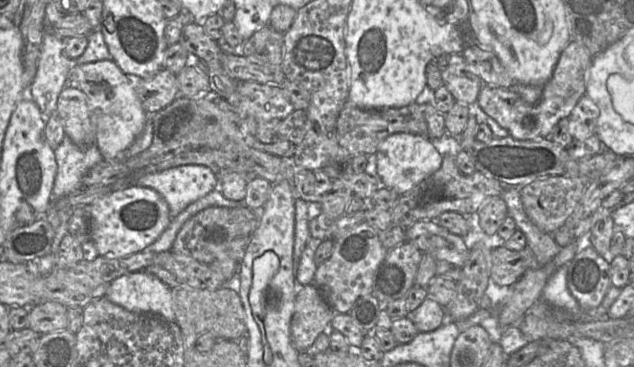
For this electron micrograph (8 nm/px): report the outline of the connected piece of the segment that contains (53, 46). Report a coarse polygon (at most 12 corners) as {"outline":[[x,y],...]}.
{"outline":[[44,30],[37,72],[24,98],[45,123],[76,65],[64,40]]}

